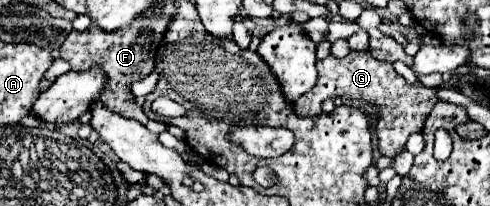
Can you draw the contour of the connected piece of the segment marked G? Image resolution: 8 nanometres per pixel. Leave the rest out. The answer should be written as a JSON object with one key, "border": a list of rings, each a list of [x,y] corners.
{"border":[[[350,51],[342,59],[328,55],[326,59],[318,61],[316,67],[318,67],[318,81],[306,95],[302,95],[294,103],[294,113],[298,117],[320,115],[322,101],[334,99],[334,97],[366,101],[366,103],[378,107],[378,119],[374,125],[376,133],[378,133],[378,149],[380,149],[380,155],[386,155],[390,159],[394,159],[398,153],[404,151],[406,139],[412,133],[422,131],[428,113],[440,101],[438,89],[430,89],[430,87],[424,87],[418,83],[408,83],[404,77],[400,77],[394,71],[392,63],[374,59],[370,55],[370,51]]]}

